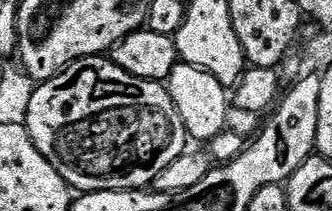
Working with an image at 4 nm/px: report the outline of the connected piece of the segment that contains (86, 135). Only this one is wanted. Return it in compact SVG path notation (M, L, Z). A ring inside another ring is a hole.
M103 55L82 57L53 79L36 84L26 126L37 151L80 194L146 190L189 145L166 84L129 75Z

